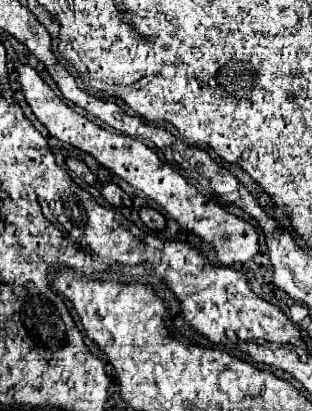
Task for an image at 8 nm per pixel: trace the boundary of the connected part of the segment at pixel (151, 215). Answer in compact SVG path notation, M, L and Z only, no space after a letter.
M144 206L144 208L140 208L140 220L150 228L150 230L164 230L166 228L166 220L164 220L164 216L158 212L158 210L152 210L152 208L148 208L148 206Z

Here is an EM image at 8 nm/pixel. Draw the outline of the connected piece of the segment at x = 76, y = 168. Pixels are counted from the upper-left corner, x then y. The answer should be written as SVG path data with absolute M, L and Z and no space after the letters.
M66 158L66 166L68 166L78 178L82 178L86 184L94 184L94 182L96 182L96 176L92 174L92 170L90 170L82 160L78 160L78 158Z

